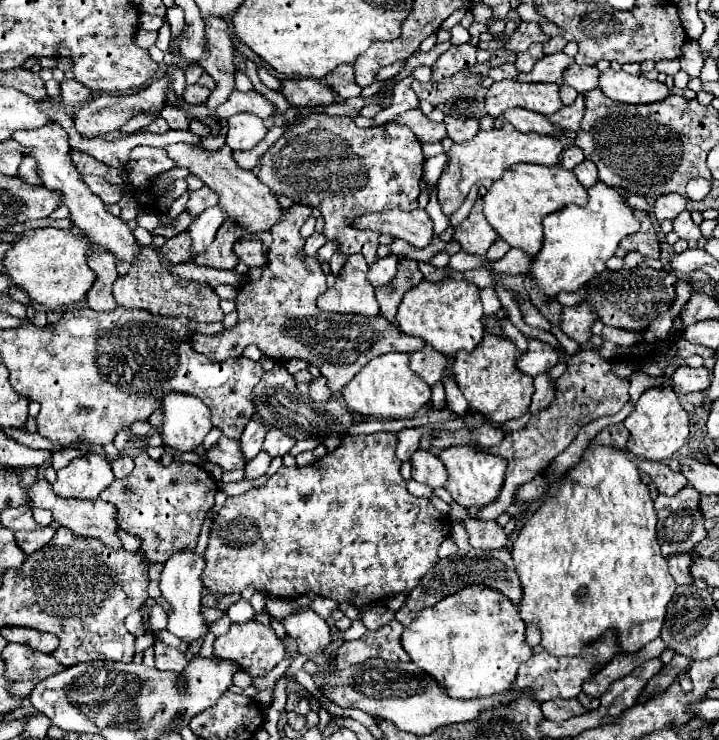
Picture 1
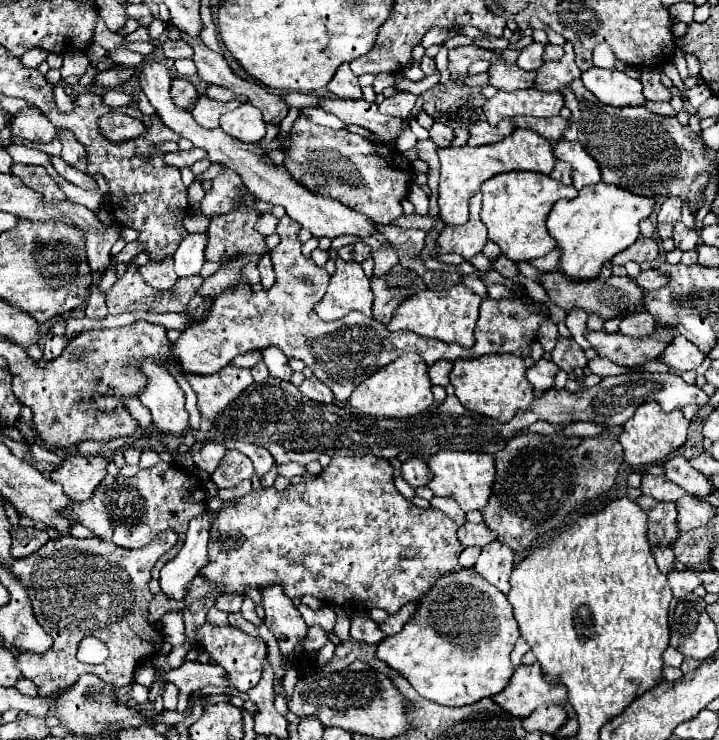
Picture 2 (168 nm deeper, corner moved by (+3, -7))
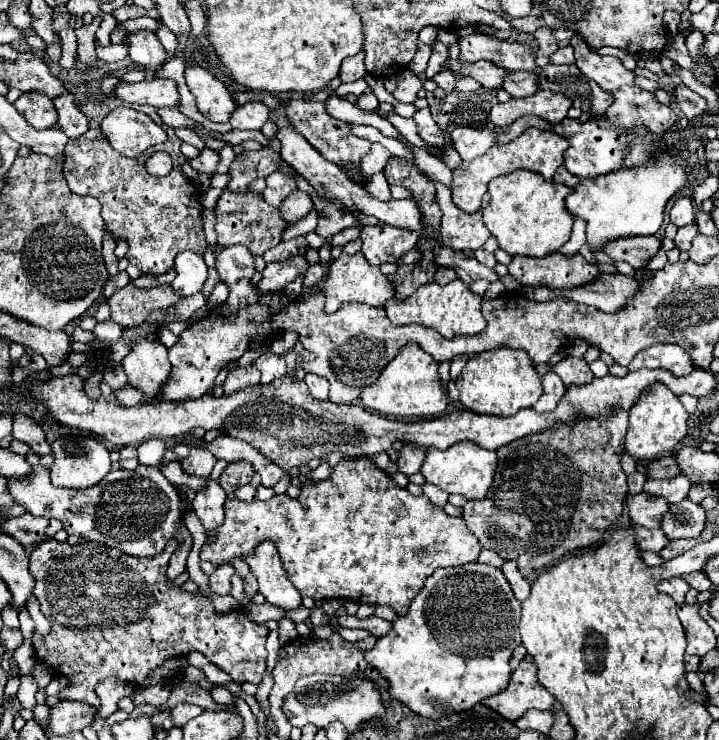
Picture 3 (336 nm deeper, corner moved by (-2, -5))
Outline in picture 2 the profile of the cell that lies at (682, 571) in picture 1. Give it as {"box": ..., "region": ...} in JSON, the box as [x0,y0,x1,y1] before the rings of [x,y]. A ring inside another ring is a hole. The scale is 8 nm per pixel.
{"box":[651,546,675,572],"region":[[[653,546],[651,548],[653,552],[653,558],[657,562],[657,568],[661,568],[661,572],[671,572],[671,564],[675,562],[673,560],[673,550],[669,546]]]}

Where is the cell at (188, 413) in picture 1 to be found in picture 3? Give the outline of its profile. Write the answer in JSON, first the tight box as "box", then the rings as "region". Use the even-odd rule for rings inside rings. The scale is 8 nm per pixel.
{"box":[122,338,170,400],"region":[[[138,338],[132,344],[130,354],[122,360],[122,366],[128,382],[132,386],[138,386],[138,390],[142,390],[152,400],[170,378],[168,350],[160,344],[160,340]]]}

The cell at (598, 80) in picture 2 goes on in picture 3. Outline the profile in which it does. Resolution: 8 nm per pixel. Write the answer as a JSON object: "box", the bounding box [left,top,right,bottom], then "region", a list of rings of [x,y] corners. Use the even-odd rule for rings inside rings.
{"box":[570,36,636,92],"region":[[[574,36],[570,40],[570,46],[574,46],[574,56],[576,56],[578,70],[586,78],[594,80],[602,90],[614,92],[620,86],[632,86],[634,84],[636,74],[626,70],[618,58],[600,56],[598,52],[590,50],[580,36]]]}

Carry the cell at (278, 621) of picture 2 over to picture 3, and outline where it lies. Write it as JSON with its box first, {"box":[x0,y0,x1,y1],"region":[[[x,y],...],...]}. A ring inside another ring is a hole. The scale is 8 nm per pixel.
{"box":[246,542,302,610],"region":[[[262,542],[246,558],[246,564],[250,566],[252,574],[258,580],[260,594],[272,604],[278,606],[280,610],[296,610],[302,606],[302,596],[298,588],[286,578],[286,570],[280,562],[278,550],[272,542]]]}

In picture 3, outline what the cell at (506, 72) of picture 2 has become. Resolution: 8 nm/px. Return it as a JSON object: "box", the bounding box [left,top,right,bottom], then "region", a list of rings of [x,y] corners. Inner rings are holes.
{"box":[448,60,510,90],"region":[[[448,60],[448,68],[460,76],[472,76],[476,82],[480,82],[484,88],[494,90],[502,86],[502,78],[506,78],[506,74],[510,74],[508,70],[502,70],[500,66],[496,66],[494,62],[472,62],[472,64],[462,64],[460,60]]]}

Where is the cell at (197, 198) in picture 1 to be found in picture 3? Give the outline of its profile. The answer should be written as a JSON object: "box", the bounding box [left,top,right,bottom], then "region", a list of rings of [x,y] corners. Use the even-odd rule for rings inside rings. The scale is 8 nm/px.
{"box":[228,148,280,192],"region":[[[262,148],[256,152],[242,152],[234,158],[230,166],[230,182],[228,190],[234,192],[246,192],[248,186],[258,180],[270,176],[280,164],[280,154],[272,148]]]}

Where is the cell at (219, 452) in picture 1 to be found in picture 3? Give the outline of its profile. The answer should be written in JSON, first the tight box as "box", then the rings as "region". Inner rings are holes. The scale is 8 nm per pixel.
{"box":[182,446,216,476],"region":[[[192,446],[192,448],[190,448],[190,454],[188,454],[186,460],[182,462],[182,468],[184,468],[188,474],[194,474],[194,476],[210,476],[214,464],[216,464],[214,454],[210,454],[206,448]]]}

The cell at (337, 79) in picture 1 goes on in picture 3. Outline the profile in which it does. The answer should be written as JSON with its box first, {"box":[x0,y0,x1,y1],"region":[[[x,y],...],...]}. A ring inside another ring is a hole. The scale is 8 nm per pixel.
{"box":[340,52,366,82],"region":[[[364,52],[356,54],[356,56],[350,56],[342,62],[342,68],[340,68],[340,80],[342,82],[354,82],[354,80],[360,80],[366,76],[366,68],[364,68]]]}

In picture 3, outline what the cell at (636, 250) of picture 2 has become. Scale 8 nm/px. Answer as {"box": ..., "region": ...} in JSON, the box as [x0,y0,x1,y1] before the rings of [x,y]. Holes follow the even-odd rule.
{"box":[602,236,660,270],"region":[[[642,236],[642,238],[620,238],[616,242],[608,242],[602,250],[612,260],[628,262],[636,270],[640,270],[640,268],[644,268],[650,262],[650,258],[656,254],[658,248],[660,248],[658,238]]]}

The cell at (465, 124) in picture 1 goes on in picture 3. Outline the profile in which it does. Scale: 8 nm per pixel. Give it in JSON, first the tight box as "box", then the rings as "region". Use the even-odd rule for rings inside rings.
{"box":[414,108,446,146],"region":[[[428,108],[416,110],[414,120],[416,120],[416,124],[418,124],[420,136],[422,136],[426,142],[436,144],[436,146],[444,146],[444,144],[446,144],[446,134],[438,128],[438,124],[434,122],[434,118],[432,118],[432,114],[430,114]]]}

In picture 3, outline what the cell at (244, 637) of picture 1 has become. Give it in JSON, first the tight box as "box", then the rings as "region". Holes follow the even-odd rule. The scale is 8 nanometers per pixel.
{"box":[30,538,268,708],"region":[[[48,538],[30,552],[30,574],[36,580],[34,594],[40,602],[42,614],[52,624],[52,630],[46,636],[46,646],[34,646],[34,656],[38,662],[44,662],[48,668],[52,668],[52,672],[68,680],[68,686],[58,694],[60,700],[82,702],[92,708],[100,708],[96,686],[102,680],[114,676],[124,682],[144,684],[148,674],[166,658],[184,656],[190,650],[202,652],[212,664],[230,674],[238,684],[262,682],[266,672],[264,640],[268,636],[268,628],[248,620],[244,610],[234,610],[222,616],[202,594],[190,594],[170,586],[166,568],[172,552],[178,546],[180,540],[172,538],[162,554],[156,554],[154,558],[134,558],[96,542],[80,542],[70,546],[68,542]]]}

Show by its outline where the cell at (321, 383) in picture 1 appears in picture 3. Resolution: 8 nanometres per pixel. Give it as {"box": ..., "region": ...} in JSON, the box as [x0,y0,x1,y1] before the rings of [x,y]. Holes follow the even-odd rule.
{"box":[304,374,328,400],"region":[[[306,374],[306,378],[304,378],[304,382],[306,382],[306,386],[308,386],[308,390],[310,390],[310,394],[314,396],[314,398],[318,398],[318,400],[328,400],[328,380],[326,378],[322,378],[322,376],[316,376],[316,374]]]}

